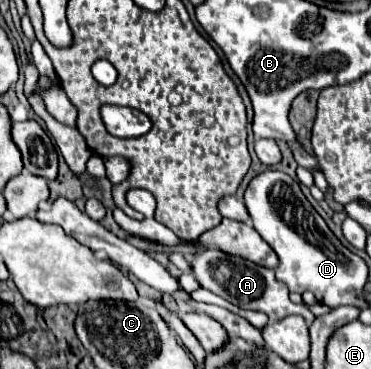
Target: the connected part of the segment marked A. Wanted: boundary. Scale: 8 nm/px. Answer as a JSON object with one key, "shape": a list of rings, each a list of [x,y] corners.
{"shape":[[[216,246],[198,250],[196,256],[190,260],[190,270],[192,270],[192,276],[198,280],[198,284],[202,288],[226,298],[228,302],[232,302],[232,304],[236,304],[240,308],[264,312],[272,322],[282,320],[282,318],[286,318],[290,314],[300,314],[308,322],[312,322],[316,318],[306,306],[298,306],[288,298],[288,288],[286,288],[284,282],[276,280],[274,270],[262,268],[262,266],[258,266],[254,262],[248,262],[246,258],[226,254],[226,252],[218,250]]]}

